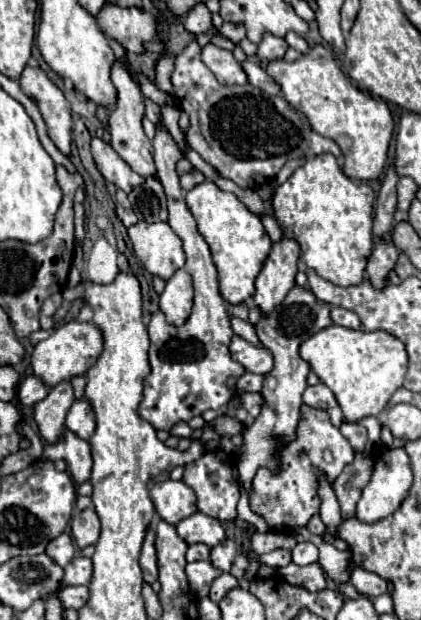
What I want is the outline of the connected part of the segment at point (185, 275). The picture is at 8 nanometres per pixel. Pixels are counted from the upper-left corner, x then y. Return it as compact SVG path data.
M177 269L159 295L159 309L165 313L169 325L183 325L193 307L193 283L187 269Z

